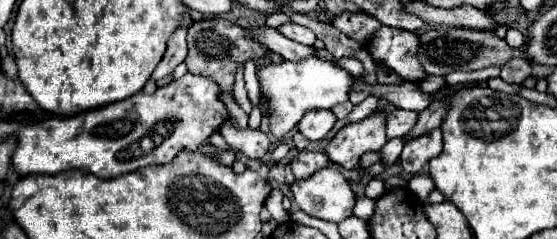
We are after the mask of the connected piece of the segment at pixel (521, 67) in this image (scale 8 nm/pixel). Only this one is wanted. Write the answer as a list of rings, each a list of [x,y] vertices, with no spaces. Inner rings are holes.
[[[509,60],[505,68],[501,68],[501,78],[509,84],[521,84],[525,78],[529,78],[533,72],[533,66],[529,60]]]

